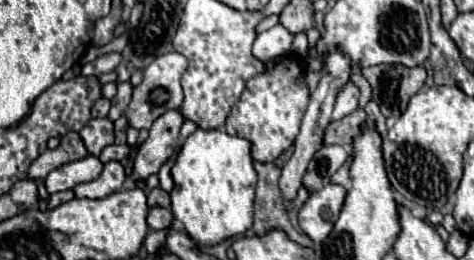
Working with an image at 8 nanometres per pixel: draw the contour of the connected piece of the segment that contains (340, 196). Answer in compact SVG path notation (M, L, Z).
M328 183L324 189L312 193L300 209L298 223L314 243L322 243L330 235L344 205L344 197L346 189L342 185Z

